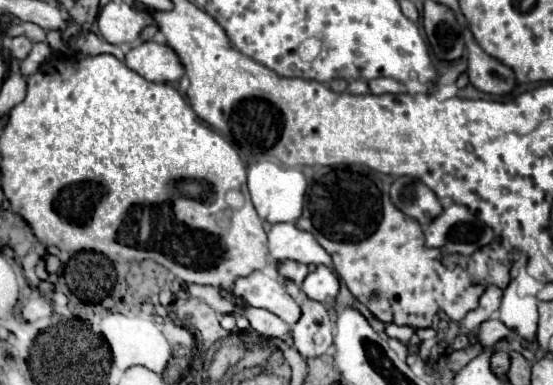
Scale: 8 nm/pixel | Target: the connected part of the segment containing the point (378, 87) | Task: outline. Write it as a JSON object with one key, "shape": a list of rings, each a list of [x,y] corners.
{"shape":[[[375,78],[369,82],[369,90],[373,94],[403,94],[407,92],[405,84],[399,82],[399,80],[393,80],[393,78]]]}

